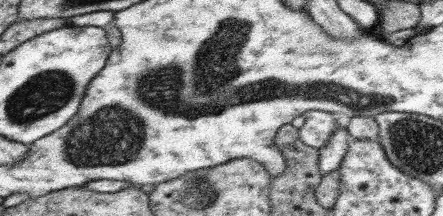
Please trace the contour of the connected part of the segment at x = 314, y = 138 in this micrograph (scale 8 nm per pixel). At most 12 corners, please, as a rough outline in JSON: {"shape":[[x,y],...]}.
{"shape":[[331,112],[302,114],[299,140],[321,149],[339,127]]}

